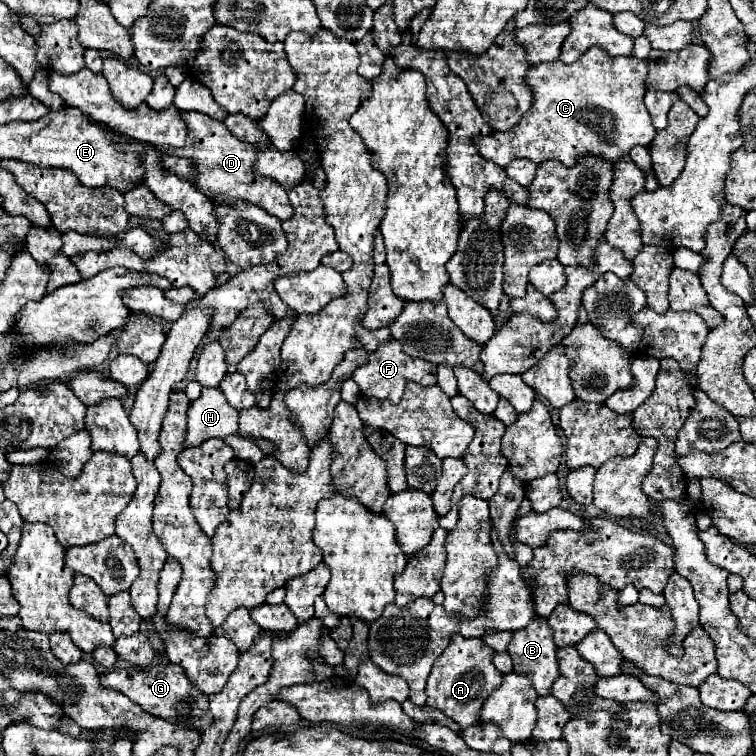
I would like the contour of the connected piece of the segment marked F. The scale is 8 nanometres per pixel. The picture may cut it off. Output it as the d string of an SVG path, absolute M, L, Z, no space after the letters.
M388 340L388 344L380 344L376 352L370 352L368 364L356 368L356 372L352 374L352 380L360 386L362 396L376 398L376 400L390 400L392 404L398 404L402 400L402 394L408 382L418 382L420 386L436 384L436 364L406 356L402 352L400 342Z

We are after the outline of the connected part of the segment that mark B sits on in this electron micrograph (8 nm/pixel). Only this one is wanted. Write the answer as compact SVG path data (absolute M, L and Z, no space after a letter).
M536 616L536 620L532 620L526 628L512 632L512 640L508 644L508 654L510 654L512 662L514 662L514 672L528 676L534 690L540 696L548 696L552 692L554 680L560 676L558 654L556 652L558 652L558 648L556 648L554 640L552 640L552 628L550 628L548 620L540 618L540 616Z

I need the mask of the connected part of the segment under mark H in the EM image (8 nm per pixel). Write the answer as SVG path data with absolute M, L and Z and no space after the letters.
M202 388L200 398L190 404L184 446L200 446L208 438L224 438L236 434L238 412L224 400L218 388Z

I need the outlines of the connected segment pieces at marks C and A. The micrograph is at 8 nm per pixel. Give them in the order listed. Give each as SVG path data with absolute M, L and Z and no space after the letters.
M600 46L588 48L574 64L562 64L560 60L556 60L552 64L532 66L524 76L526 84L532 88L534 94L530 110L516 124L516 128L476 138L474 144L478 148L478 154L486 160L492 160L500 168L506 168L508 162L516 158L526 158L534 164L540 164L544 160L560 160L562 164L572 166L580 154L596 154L604 156L610 162L618 162L624 154L630 152L632 146L648 146L656 136L656 130L652 128L648 110L644 106L646 74L646 60L636 60L632 56L610 56Z
M454 634L450 638L448 648L436 660L428 684L426 684L426 706L442 710L448 718L452 718L462 730L480 722L480 708L484 700L502 684L502 674L492 664L494 650L484 646L480 638L464 638Z

